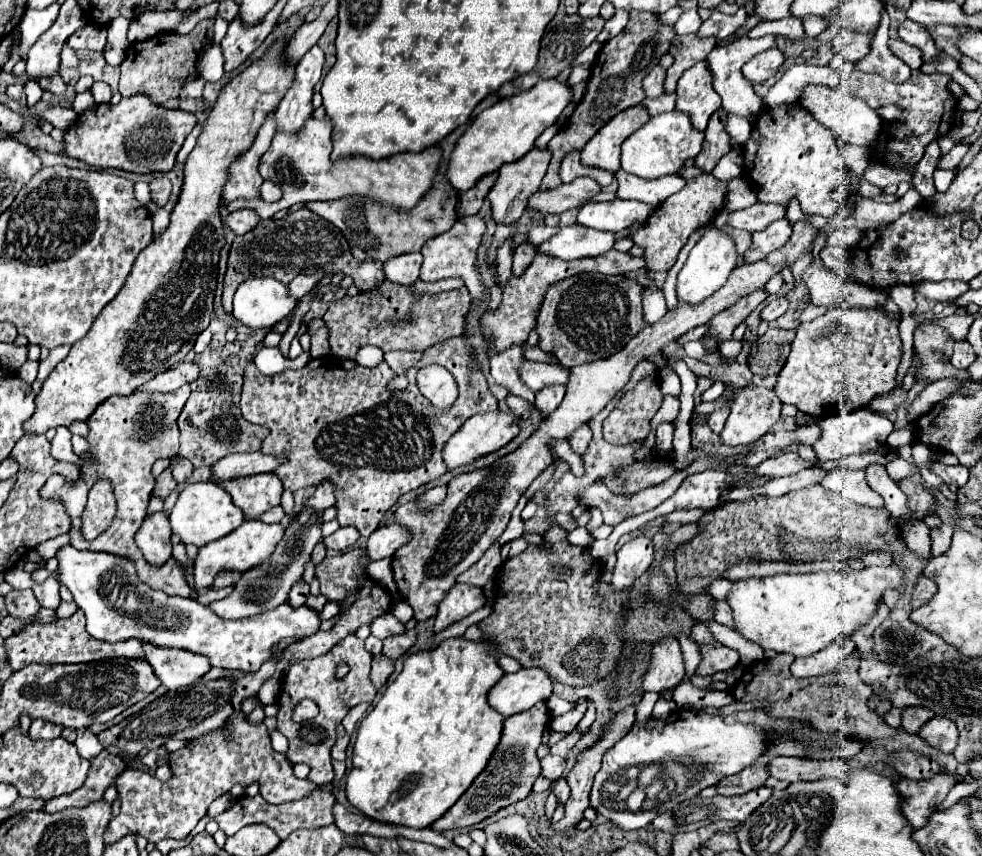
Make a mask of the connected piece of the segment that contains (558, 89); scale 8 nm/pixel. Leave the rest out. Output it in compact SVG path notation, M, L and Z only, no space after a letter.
M547 78L537 82L533 88L515 94L513 98L503 98L491 108L477 114L473 124L457 140L455 152L451 154L451 162L447 170L447 178L451 186L459 192L465 192L481 176L485 176L485 170L499 170L503 162L519 160L523 154L527 154L533 148L533 142L545 128L557 124L559 116L571 102L573 102L571 84L567 80Z

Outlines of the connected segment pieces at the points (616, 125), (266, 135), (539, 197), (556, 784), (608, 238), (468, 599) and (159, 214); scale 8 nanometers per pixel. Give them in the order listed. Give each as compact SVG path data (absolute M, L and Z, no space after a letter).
M643 104L625 110L625 114L617 114L617 118L609 122L609 126L603 126L595 134L595 138L589 140L589 146L585 146L585 150L581 152L581 162L587 166L597 166L615 172L619 168L623 140L635 130L639 130L643 124L647 124L649 118L649 110Z
M269 114L265 124L259 128L259 134L257 134L253 146L245 154L241 154L237 158L237 162L233 162L233 166L229 168L231 180L227 182L227 186L223 190L223 204L229 206L235 200L259 198L263 178L257 172L257 164L259 164L259 158L267 152L273 134L275 134L275 118L273 118L273 114Z
M575 178L571 184L561 184L557 190L535 192L529 198L529 208L535 208L543 214L561 214L589 202L601 192L601 186L591 178Z
M557 778L557 780L553 780L553 784L551 784L551 792L557 796L559 802L565 802L565 800L569 798L569 784L567 784L567 780L565 780L565 778Z
M573 224L573 226L561 228L559 234L539 244L537 250L549 256L557 256L561 260L575 260L575 258L605 254L615 246L615 242L617 242L615 232L609 234L609 232L589 230L587 226Z
M455 584L449 594L445 594L437 616L435 616L435 632L443 630L445 626L469 616L471 612L479 610L485 604L483 588L469 586L469 584Z
M159 208L155 214L153 214L153 234L161 234L165 228L169 226L169 212L165 208Z

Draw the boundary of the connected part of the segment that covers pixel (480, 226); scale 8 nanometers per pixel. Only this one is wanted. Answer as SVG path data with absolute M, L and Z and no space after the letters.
M475 214L475 216L459 218L451 230L447 230L445 234L439 234L439 236L431 238L429 242L425 242L425 246L421 248L423 266L421 266L419 278L425 282L435 282L435 280L459 276L465 280L472 301L476 304L484 301L489 296L489 289L484 286L477 270L475 270L475 250L481 242L483 232L485 232L485 222L481 216Z

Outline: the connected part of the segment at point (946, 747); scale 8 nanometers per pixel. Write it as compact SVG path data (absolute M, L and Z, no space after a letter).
M931 718L921 730L919 736L925 738L929 744L941 748L943 752L953 752L953 748L957 746L957 738L959 738L959 730L955 726L955 722L949 722L947 718Z

